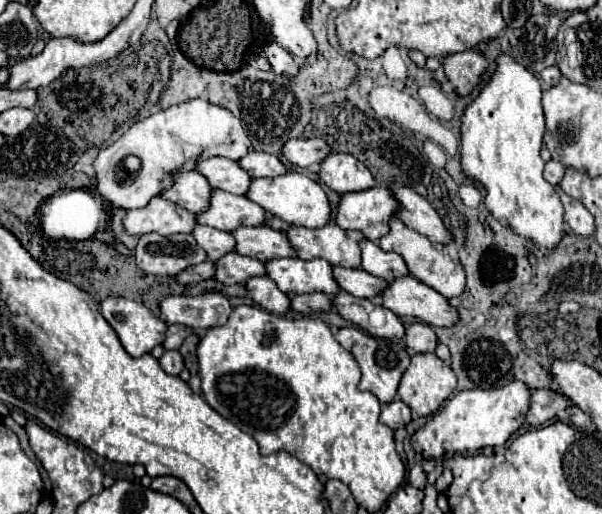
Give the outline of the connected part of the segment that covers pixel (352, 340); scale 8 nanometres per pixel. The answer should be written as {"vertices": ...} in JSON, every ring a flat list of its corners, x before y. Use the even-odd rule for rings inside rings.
{"vertices":[[347,326,347,328,341,328,337,334,335,334,337,342,349,350,359,366,361,366,361,382,359,382,359,390,363,392,371,392,379,398,379,402,391,402,397,394,397,386,399,386,399,380,403,376,403,372,407,370,409,366,409,354,405,352,405,346,397,340,385,340,385,338,375,338,375,336,369,336,367,332,363,332,361,328,357,326]]}

